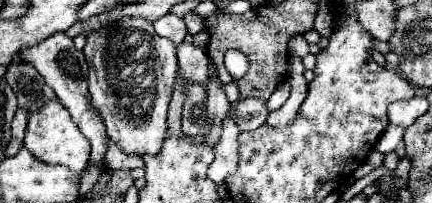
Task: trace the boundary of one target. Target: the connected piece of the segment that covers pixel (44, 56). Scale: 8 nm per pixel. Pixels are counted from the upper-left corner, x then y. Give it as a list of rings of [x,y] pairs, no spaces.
[[[57,32],[51,38],[43,40],[41,44],[21,50],[19,56],[21,56],[21,60],[25,60],[25,62],[29,62],[31,66],[37,68],[37,72],[45,78],[45,82],[55,90],[61,104],[69,110],[69,114],[73,116],[73,122],[89,138],[89,142],[91,142],[91,160],[89,162],[91,164],[103,164],[107,144],[109,144],[109,136],[107,136],[105,124],[101,122],[101,116],[91,106],[91,96],[89,96],[89,90],[87,90],[87,74],[89,74],[87,68],[89,68],[89,64],[85,60],[85,54],[81,50],[75,52],[73,40],[67,38],[63,32]]]

